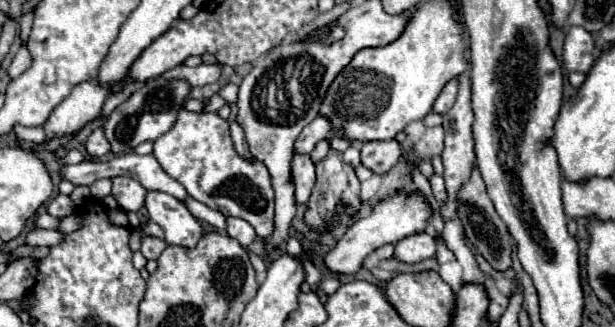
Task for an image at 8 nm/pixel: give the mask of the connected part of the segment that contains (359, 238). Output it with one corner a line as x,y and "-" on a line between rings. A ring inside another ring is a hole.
395,194
389,200
379,202
373,212
367,218
359,218
345,234
343,238
335,244
335,248
331,248
325,256
325,266
335,272
335,274
345,274
345,276
353,276
363,268
363,260
367,258
367,254
371,254
375,248
383,246
383,244
391,244
391,242
399,242
405,236
423,232
427,222
431,220
431,210
425,204
425,198
421,194
413,194
413,196
405,196
405,194

